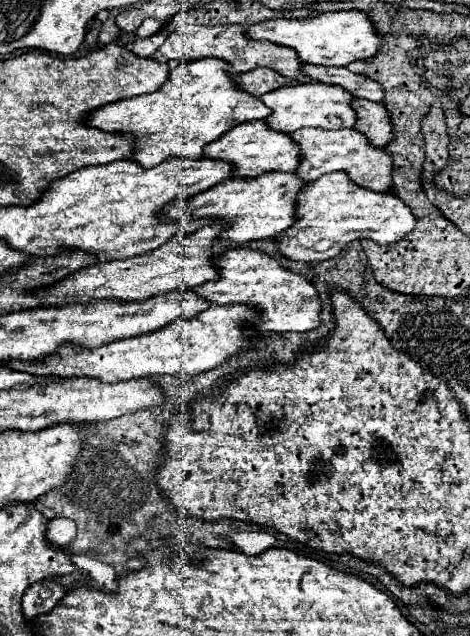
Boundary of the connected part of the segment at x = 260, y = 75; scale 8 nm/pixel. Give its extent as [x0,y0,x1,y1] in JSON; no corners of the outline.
[233,69,293,97]

